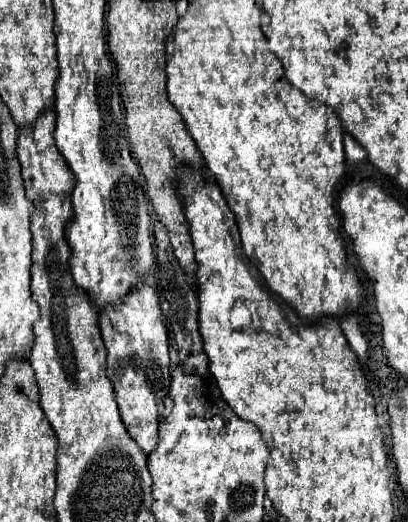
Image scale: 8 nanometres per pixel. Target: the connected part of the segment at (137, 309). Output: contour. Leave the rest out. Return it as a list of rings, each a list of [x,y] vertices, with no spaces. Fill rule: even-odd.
[[[138,282],[138,286],[124,298],[122,306],[106,310],[100,316],[102,340],[108,350],[108,378],[114,384],[122,422],[130,438],[148,456],[154,446],[158,446],[158,418],[164,410],[164,398],[170,388],[168,330],[158,296],[146,282]]]

